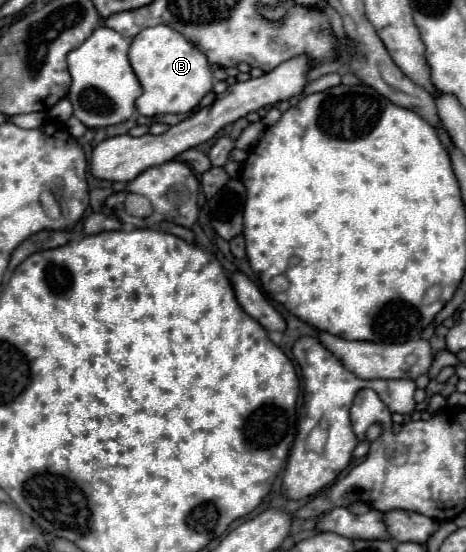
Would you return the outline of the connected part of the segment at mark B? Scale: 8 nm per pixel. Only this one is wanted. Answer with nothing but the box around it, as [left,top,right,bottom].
[129,24,213,116]

